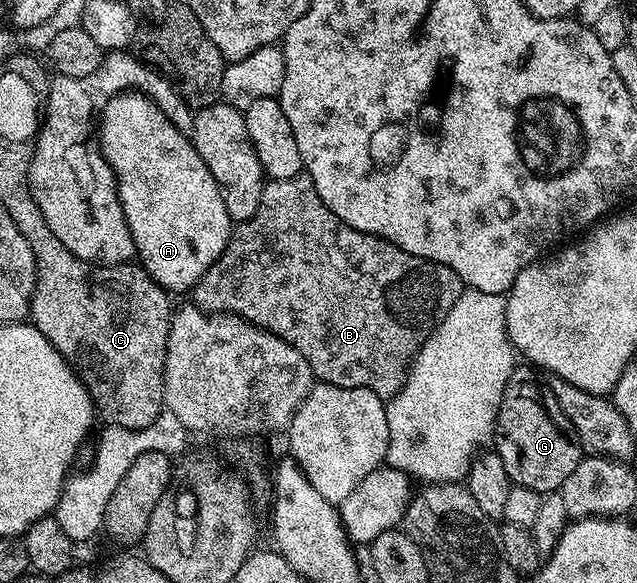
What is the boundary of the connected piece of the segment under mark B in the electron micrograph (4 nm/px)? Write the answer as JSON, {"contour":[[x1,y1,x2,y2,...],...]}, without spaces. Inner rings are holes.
{"contour":[[301,171,290,179,265,180,258,211,254,211,254,215,250,215,250,219,239,222,233,228,228,246,224,248,220,258,204,272,202,279,196,284,196,288,191,290,190,297,195,305,206,313,231,313,260,329,268,329,286,343,293,345,298,351,302,351,302,359,306,359,306,363,310,363,312,376,317,382,351,389,369,389,374,391,374,395,391,399,398,395,398,391,402,391,408,378,408,368,412,366,416,352,420,350,422,343,426,343,426,339,438,327,440,320,454,307,454,303,458,303,461,292,460,277,454,271,450,271,450,267,439,265,437,261,427,261,410,255,406,251,402,251,402,247,398,247,386,239,363,233,342,223,342,219,338,219,338,215,334,215,334,211,330,211,330,207,326,207,326,203,322,203,314,183,308,178,307,173]]}

